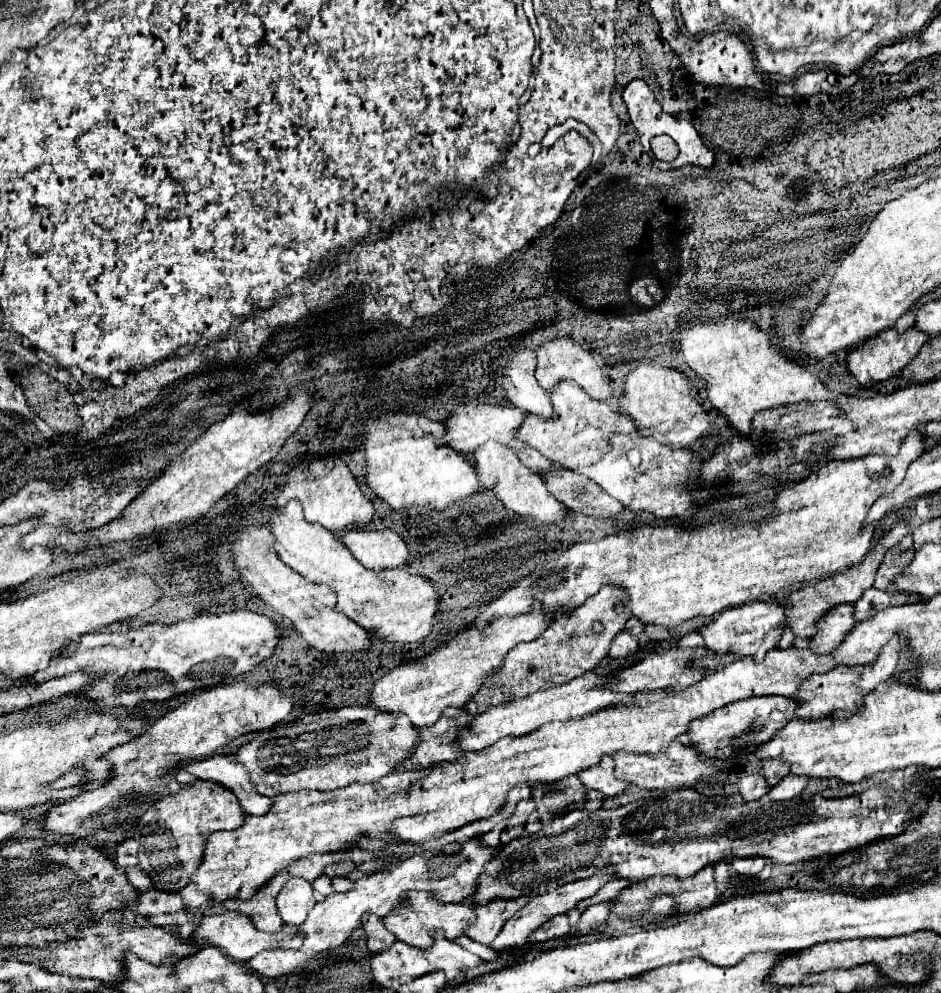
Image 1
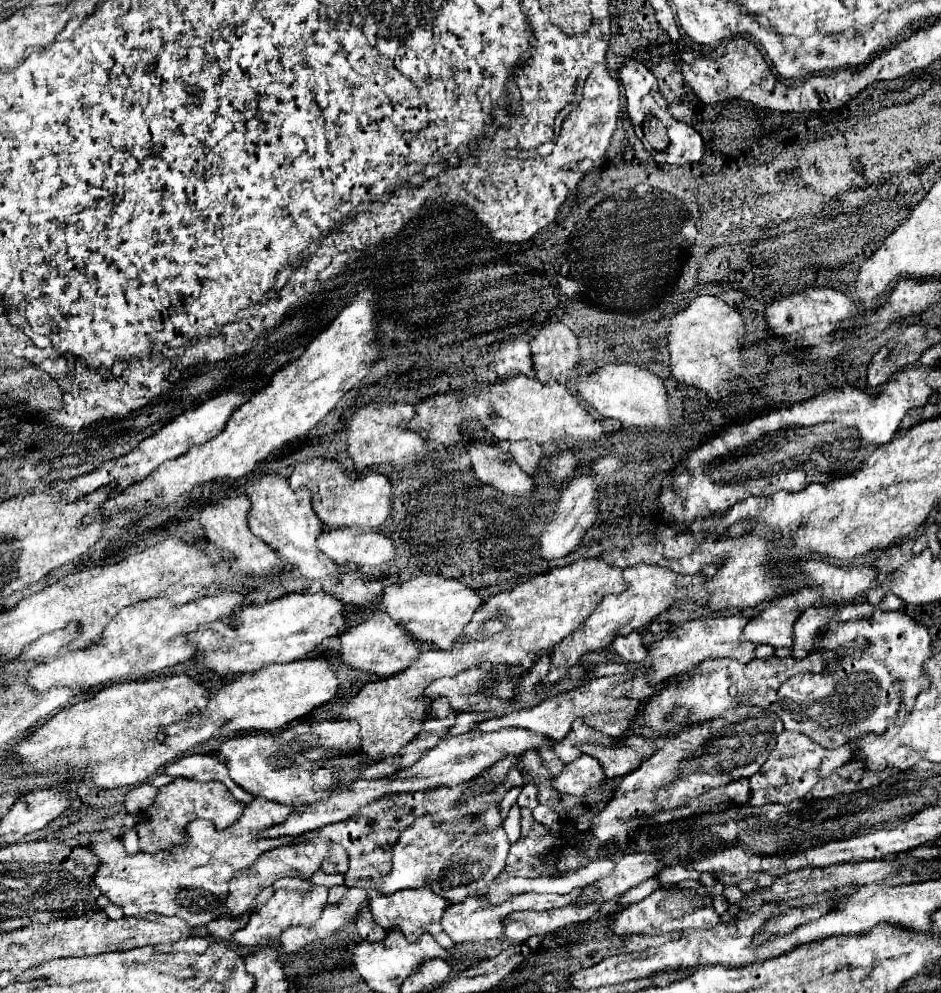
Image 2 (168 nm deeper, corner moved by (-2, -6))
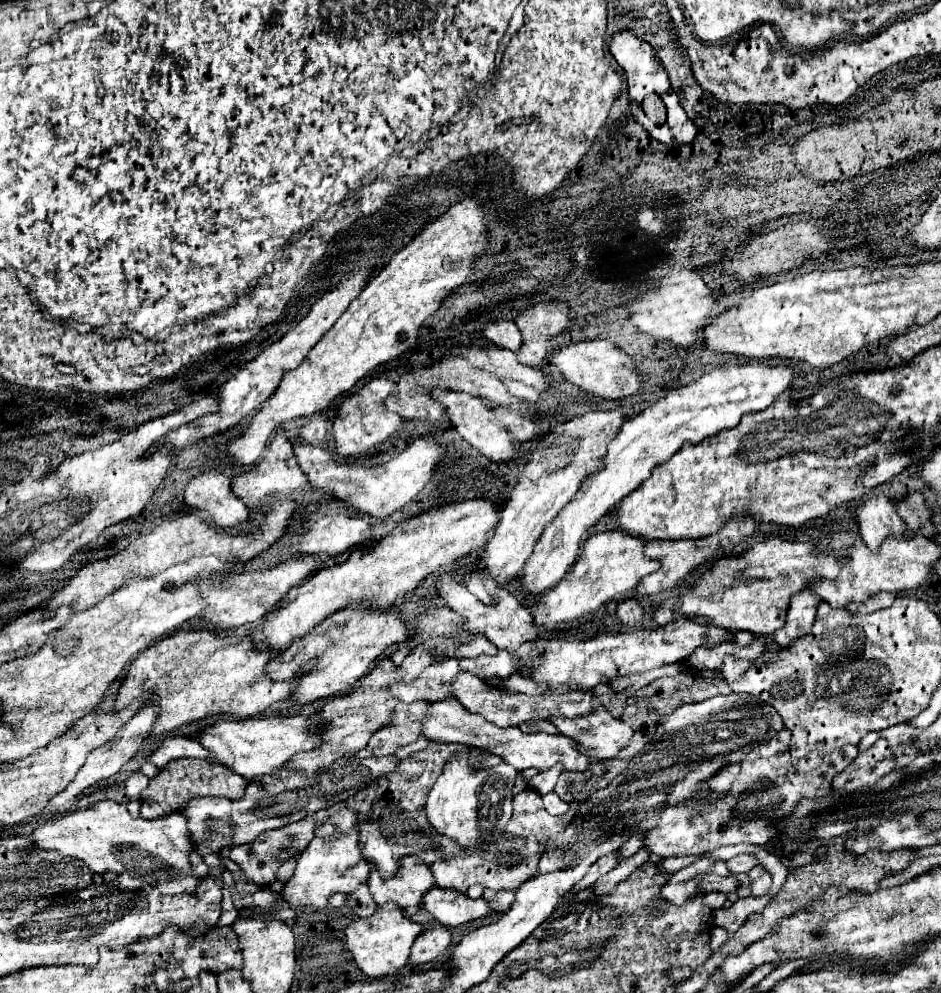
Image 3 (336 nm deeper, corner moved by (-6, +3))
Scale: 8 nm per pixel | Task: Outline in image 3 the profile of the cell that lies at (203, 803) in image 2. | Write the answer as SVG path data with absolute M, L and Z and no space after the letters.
M177 759L177 761L171 761L165 769L161 769L159 775L149 779L149 787L143 791L141 817L143 819L167 817L171 813L177 813L179 805L185 805L187 801L193 801L199 797L231 797L231 801L235 801L243 797L245 787L247 787L247 781L237 773L231 773L231 769L227 769L225 765L219 765L207 759L205 761Z

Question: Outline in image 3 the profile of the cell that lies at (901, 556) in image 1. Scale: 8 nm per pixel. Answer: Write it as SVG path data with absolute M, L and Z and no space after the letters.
M871 497L855 513L861 537L873 553L879 553L883 541L905 535L905 523L887 497Z

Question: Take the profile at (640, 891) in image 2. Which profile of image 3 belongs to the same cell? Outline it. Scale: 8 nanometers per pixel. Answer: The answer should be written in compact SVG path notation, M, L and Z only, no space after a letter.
M693 855L693 857L667 857L667 859L661 859L661 861L657 863L657 867L661 869L661 873L673 875L673 873L677 873L679 869L683 869L683 867L687 867L687 865L695 863L695 861L697 861L695 855Z

